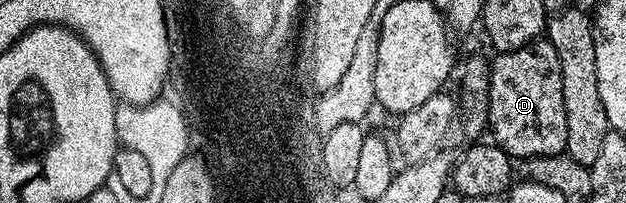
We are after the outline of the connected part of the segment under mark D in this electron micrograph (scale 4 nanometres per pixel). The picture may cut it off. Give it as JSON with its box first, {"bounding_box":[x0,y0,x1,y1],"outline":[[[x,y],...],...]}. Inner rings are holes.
{"bounding_box":[486,40,568,160],"outline":[[[539,40],[529,42],[524,48],[516,48],[507,54],[498,54],[495,62],[489,63],[490,68],[490,107],[486,113],[488,119],[489,133],[494,133],[493,141],[501,146],[511,159],[521,160],[531,158],[532,156],[552,156],[553,154],[561,154],[565,151],[566,141],[568,140],[568,120],[564,112],[564,84],[560,80],[560,56],[556,56],[556,48],[549,40]]]}

